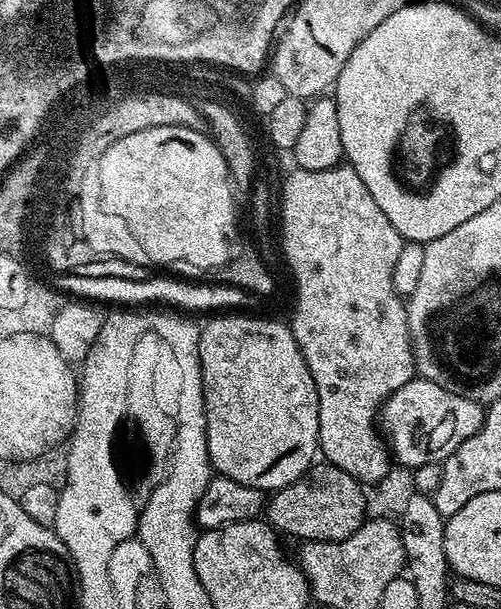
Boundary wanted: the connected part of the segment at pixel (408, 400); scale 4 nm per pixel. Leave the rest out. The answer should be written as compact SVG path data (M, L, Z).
M415 378L409 380L404 386L400 386L396 394L386 399L380 413L380 428L397 463L399 460L406 468L422 468L425 464L438 466L454 453L456 446L460 446L460 442L472 438L472 434L480 430L483 415L483 405L477 400L460 398L460 394L452 394L452 390L444 390L444 386L436 386L436 382Z

